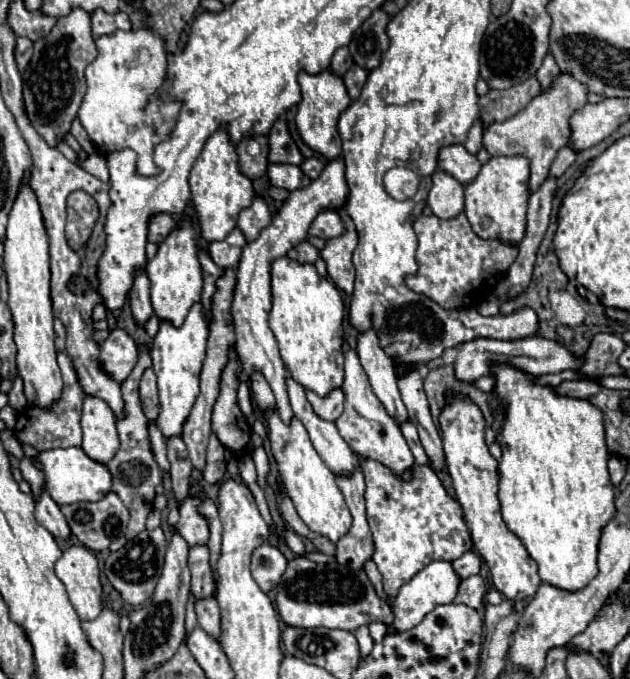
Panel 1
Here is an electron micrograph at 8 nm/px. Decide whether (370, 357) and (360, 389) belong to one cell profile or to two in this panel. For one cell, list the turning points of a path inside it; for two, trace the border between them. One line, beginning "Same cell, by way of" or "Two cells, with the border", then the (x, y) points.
Two cells, with the border (355, 346), (362, 368), (364, 368), (368, 375), (370, 386), (372, 386), (376, 398), (384, 405), (388, 416), (391, 416), (392, 420), (399, 425)

